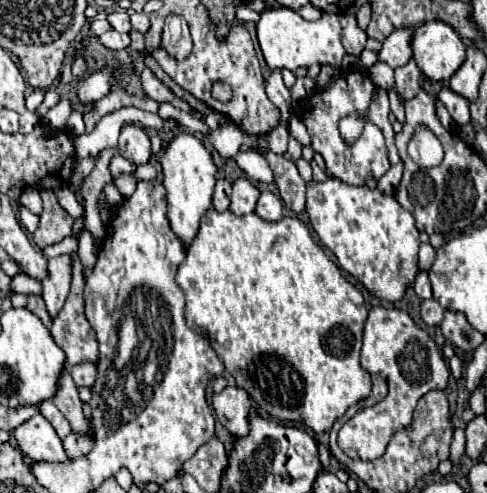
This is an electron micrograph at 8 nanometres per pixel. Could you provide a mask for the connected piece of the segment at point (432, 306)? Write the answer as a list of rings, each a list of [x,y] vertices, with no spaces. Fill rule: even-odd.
[[[434,299],[422,301],[422,319],[424,319],[428,325],[440,325],[442,317],[444,317],[444,309],[440,307],[438,301],[434,301]]]

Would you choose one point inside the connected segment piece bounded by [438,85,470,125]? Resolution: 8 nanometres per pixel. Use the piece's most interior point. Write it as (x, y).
(457, 107)

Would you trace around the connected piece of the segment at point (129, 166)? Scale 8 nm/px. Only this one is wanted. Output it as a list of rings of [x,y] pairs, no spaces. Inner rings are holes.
[[[114,155],[112,157],[112,161],[110,161],[110,173],[114,175],[114,177],[118,177],[118,175],[122,175],[122,173],[130,173],[130,171],[134,171],[134,163],[130,163],[130,161],[126,161],[126,159],[122,159],[122,155]]]

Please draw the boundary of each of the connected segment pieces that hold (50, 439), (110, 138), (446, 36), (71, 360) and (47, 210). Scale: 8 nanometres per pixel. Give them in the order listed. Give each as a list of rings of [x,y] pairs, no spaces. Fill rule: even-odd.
[[[36,413],[32,419],[24,421],[20,427],[14,429],[14,437],[18,447],[24,455],[34,461],[66,461],[66,453],[58,435],[54,435],[54,427]]]
[[[122,107],[114,113],[104,115],[90,133],[84,133],[74,141],[76,157],[78,159],[94,157],[106,147],[116,147],[118,135],[124,123],[142,123],[144,127],[164,131],[164,133],[180,129],[180,123],[176,123],[174,119],[162,119],[160,115],[140,111],[138,107]]]
[[[422,23],[412,35],[412,59],[432,81],[448,81],[466,59],[466,47],[446,23]]]
[[[76,253],[74,255],[74,283],[70,289],[70,295],[60,309],[60,313],[54,317],[54,323],[50,327],[50,333],[54,337],[54,343],[66,353],[66,363],[76,365],[82,361],[94,361],[98,359],[98,341],[96,333],[92,331],[86,315],[84,315],[84,277],[82,277],[82,265]]]
[[[42,191],[40,195],[44,201],[44,213],[40,215],[40,225],[32,239],[40,249],[44,249],[46,245],[60,243],[64,237],[72,233],[74,217],[70,217],[68,211],[58,205],[54,191]]]

